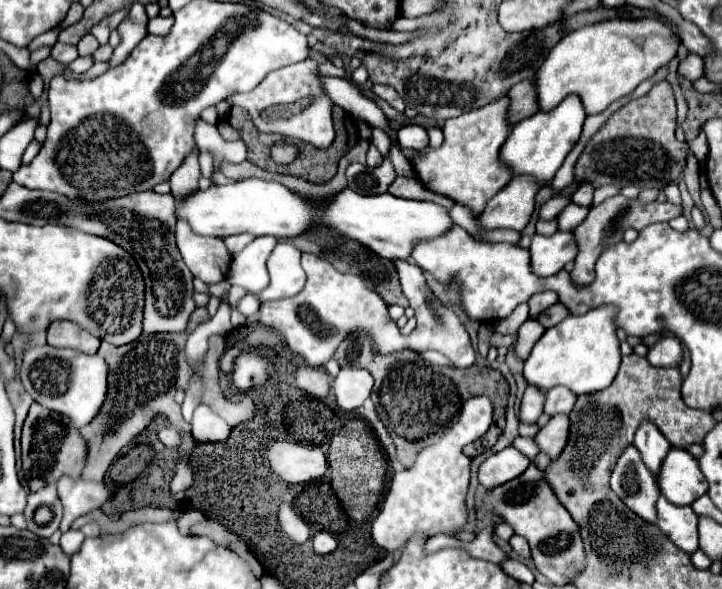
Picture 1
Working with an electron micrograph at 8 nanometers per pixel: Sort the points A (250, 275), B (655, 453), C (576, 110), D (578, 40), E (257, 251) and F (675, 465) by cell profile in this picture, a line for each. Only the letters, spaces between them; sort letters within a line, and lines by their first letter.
A E
B
C
D
F

